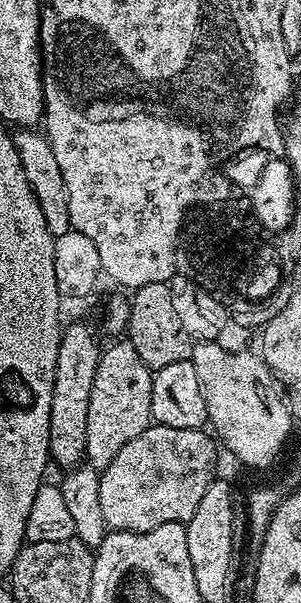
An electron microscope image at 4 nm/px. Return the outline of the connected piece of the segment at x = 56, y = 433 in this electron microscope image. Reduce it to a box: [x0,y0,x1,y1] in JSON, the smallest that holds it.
[50,323,100,469]

